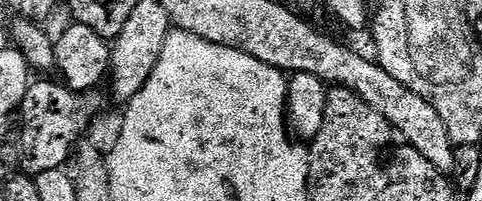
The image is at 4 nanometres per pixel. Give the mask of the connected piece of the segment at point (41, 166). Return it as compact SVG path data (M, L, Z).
M49 77L38 78L32 84L23 107L24 137L26 157L24 166L30 167L37 176L48 170L59 170L74 158L77 138L89 127L89 122L96 117L104 105L105 99L100 93L78 94L60 83L52 83Z

